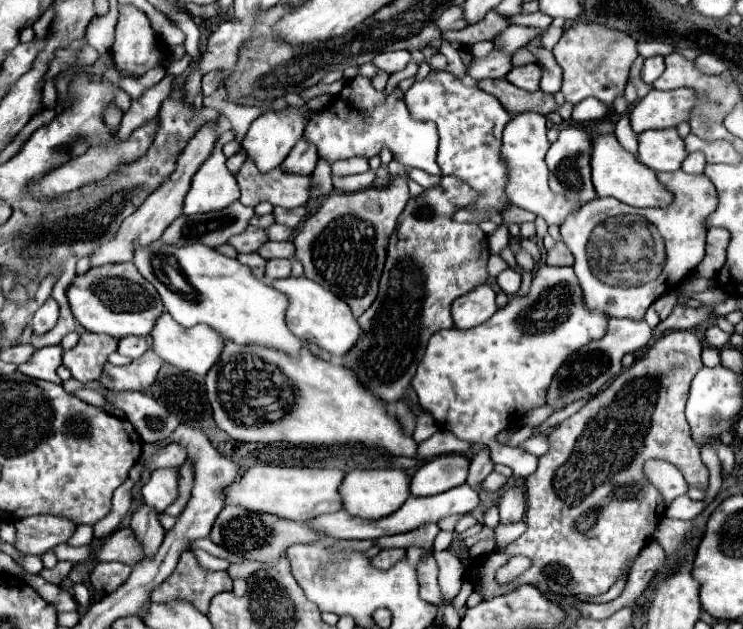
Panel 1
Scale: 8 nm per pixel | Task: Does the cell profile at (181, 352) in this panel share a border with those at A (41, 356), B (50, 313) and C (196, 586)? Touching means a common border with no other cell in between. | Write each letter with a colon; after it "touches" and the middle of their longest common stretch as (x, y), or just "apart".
A: apart
B: apart
C: apart

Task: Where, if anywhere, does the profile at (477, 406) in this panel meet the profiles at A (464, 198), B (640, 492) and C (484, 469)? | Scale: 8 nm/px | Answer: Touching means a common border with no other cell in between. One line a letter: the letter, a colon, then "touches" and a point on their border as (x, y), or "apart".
A: touches (424, 351)
B: touches (533, 472)
C: touches (489, 456)

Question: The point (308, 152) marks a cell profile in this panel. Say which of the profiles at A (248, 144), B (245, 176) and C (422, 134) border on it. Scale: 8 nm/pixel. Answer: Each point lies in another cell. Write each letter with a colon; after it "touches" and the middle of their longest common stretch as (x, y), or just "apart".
A: touches (290, 151)
B: touches (292, 173)
C: touches (312, 145)

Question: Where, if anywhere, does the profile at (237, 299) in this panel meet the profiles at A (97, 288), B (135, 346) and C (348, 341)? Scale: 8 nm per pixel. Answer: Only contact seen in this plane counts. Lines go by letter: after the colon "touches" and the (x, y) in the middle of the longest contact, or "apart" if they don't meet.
A: touches (149, 283)
B: apart
C: touches (285, 310)

